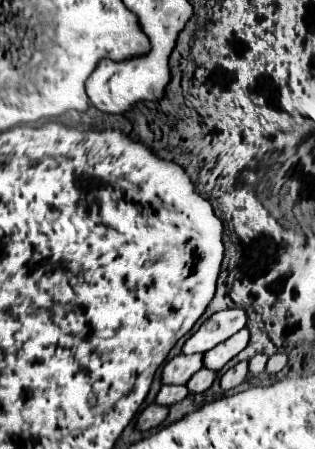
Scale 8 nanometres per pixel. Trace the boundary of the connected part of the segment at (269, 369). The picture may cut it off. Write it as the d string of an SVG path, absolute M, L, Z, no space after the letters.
M274 354L274 356L268 358L264 372L266 374L278 374L286 366L286 362L288 362L288 356L286 354Z

